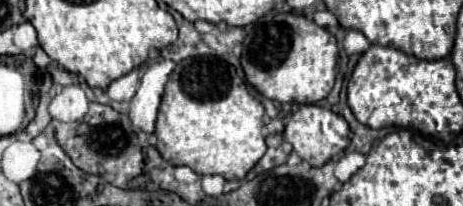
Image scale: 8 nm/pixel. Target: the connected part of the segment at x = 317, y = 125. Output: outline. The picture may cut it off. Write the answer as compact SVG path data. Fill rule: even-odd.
M300 104L284 128L284 140L288 140L294 152L312 166L322 166L334 156L340 156L350 144L348 134L350 134L348 122L340 114L334 114L332 110L322 108L318 104Z

